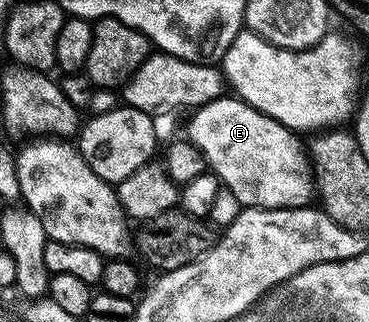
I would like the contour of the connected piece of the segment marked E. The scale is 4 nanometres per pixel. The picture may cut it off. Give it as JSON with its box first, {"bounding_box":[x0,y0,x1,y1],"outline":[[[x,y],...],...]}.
{"bounding_box":[186,94,313,208],"outline":[[[231,94],[194,109],[190,113],[191,125],[186,135],[206,158],[210,171],[219,177],[224,189],[231,191],[233,199],[243,208],[305,208],[313,200],[313,160],[292,129],[268,116],[266,112],[249,106]]]}

